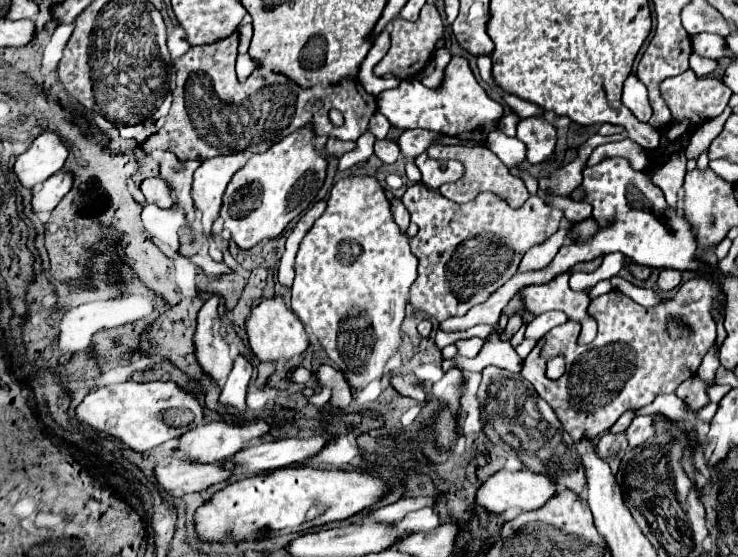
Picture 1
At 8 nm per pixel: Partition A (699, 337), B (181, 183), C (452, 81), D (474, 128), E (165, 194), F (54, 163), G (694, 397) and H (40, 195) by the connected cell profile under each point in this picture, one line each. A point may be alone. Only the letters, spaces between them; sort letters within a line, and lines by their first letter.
A
B
C D
E
F
G
H

